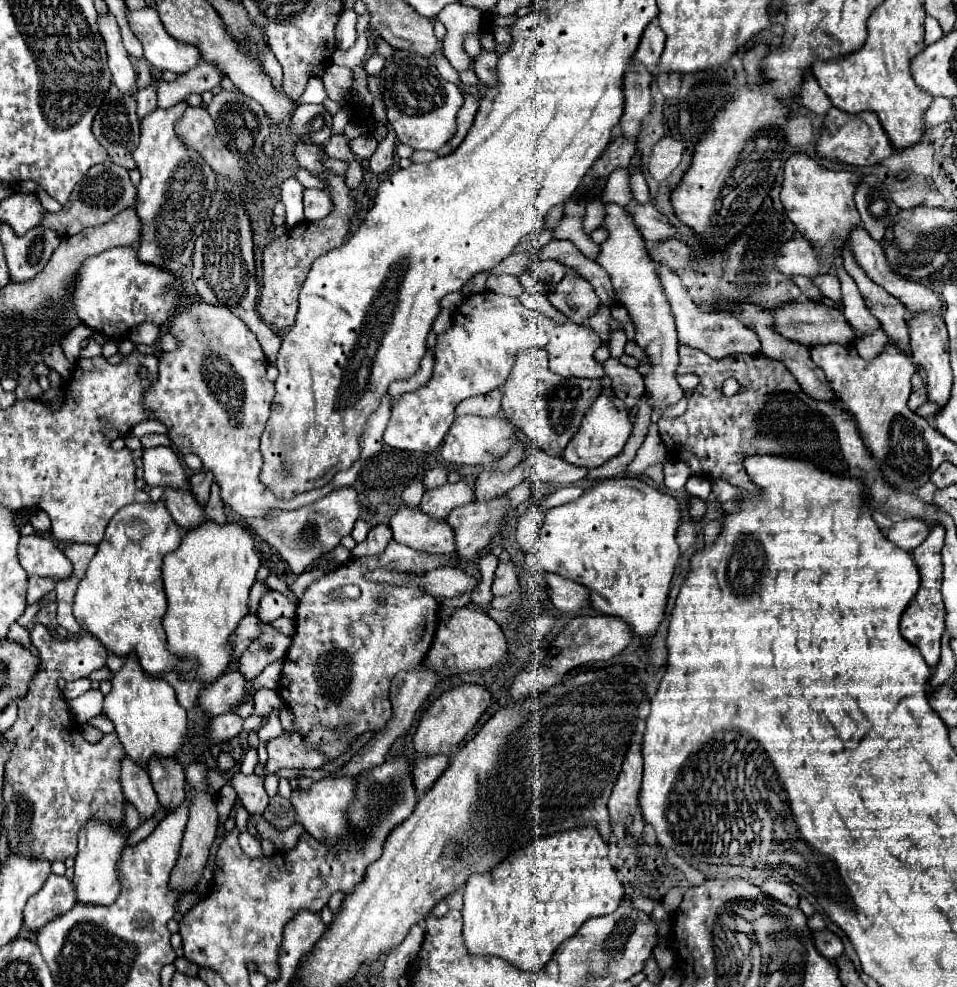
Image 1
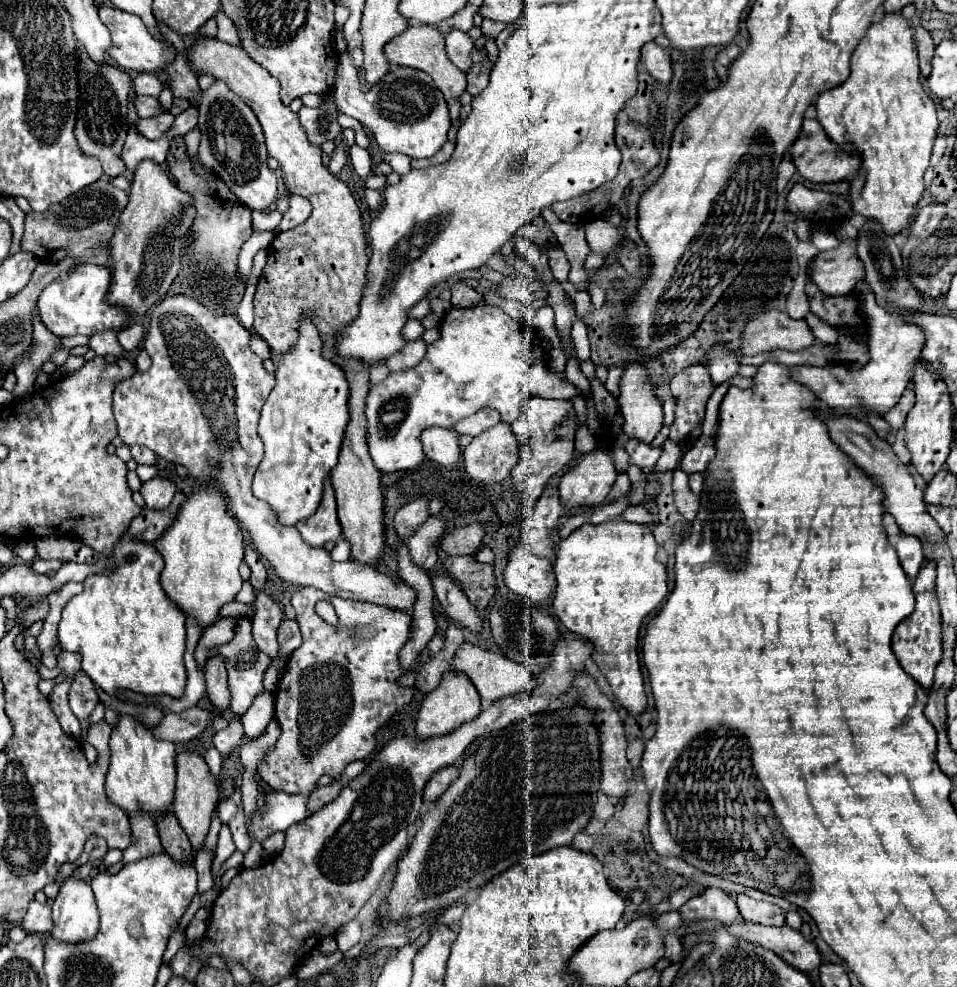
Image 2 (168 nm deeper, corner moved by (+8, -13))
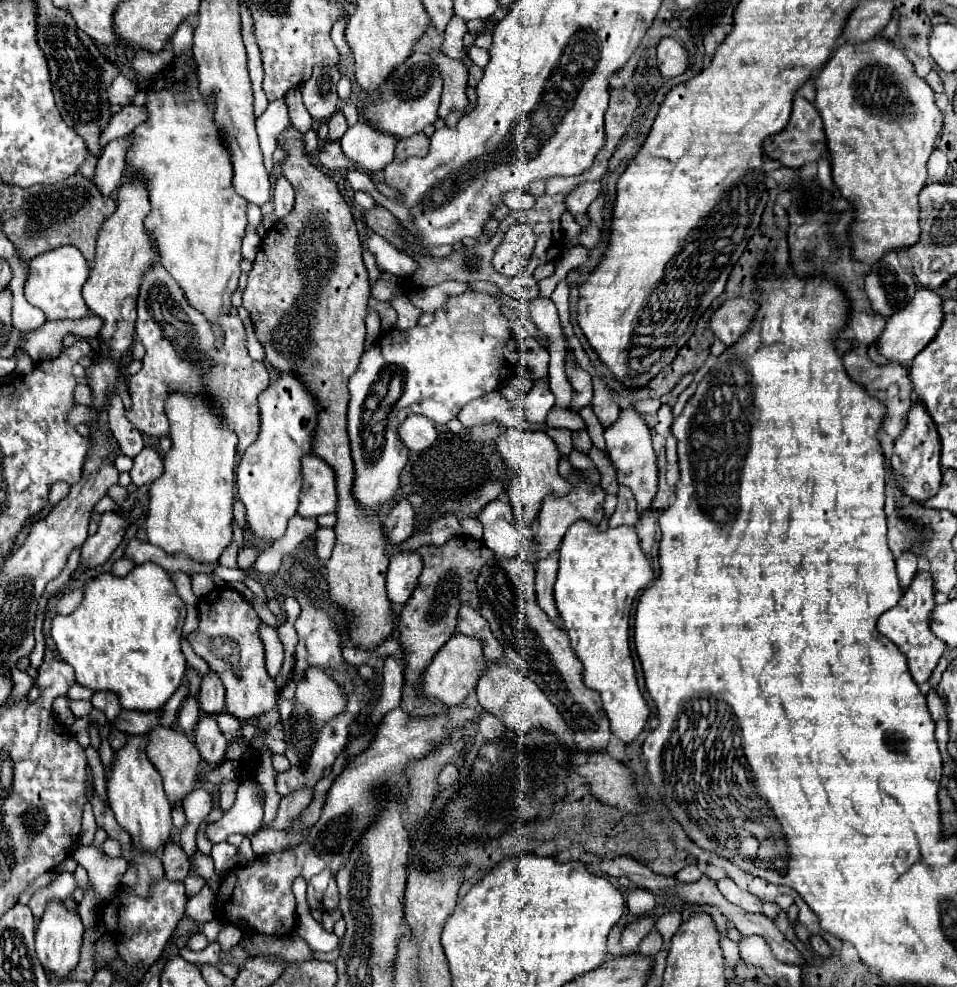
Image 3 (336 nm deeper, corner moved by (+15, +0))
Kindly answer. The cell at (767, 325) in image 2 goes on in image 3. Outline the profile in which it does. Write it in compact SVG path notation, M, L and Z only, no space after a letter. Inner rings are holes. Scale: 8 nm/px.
M728 299L722 303L710 317L712 333L724 343L734 343L752 323L752 315L756 315L756 301L752 299Z

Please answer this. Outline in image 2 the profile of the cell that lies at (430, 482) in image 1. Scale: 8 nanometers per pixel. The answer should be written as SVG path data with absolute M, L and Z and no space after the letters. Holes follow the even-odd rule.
M417 498L417 500L401 506L395 514L397 534L407 538L411 534L411 530L415 530L419 524L423 524L423 520L427 520L427 516L429 516L429 500L427 498Z

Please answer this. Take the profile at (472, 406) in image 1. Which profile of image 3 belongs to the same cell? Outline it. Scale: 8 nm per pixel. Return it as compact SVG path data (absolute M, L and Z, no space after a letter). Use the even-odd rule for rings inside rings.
M492 391L484 397L478 397L462 407L458 413L458 419L464 427L472 429L484 423L498 423L500 427L522 427L526 430L544 431L543 426L531 425L524 417L524 411L520 407L510 405L500 391Z

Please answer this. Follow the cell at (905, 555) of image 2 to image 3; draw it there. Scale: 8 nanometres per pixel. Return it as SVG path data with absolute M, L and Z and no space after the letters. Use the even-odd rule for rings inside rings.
M902 553L898 559L896 559L896 569L898 569L898 579L900 579L900 589L906 591L906 587L912 583L918 567L916 567L916 555L912 553Z

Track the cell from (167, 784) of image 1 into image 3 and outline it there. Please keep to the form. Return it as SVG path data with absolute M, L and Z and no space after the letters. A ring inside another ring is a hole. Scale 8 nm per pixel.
M170 841L164 847L162 863L164 863L164 873L170 881L184 881L190 873L190 859L182 853L182 849L176 841Z

